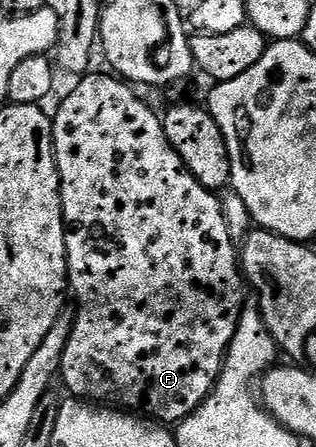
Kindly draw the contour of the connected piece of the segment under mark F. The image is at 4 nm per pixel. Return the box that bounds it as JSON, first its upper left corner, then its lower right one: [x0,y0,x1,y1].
[51,72,246,424]

